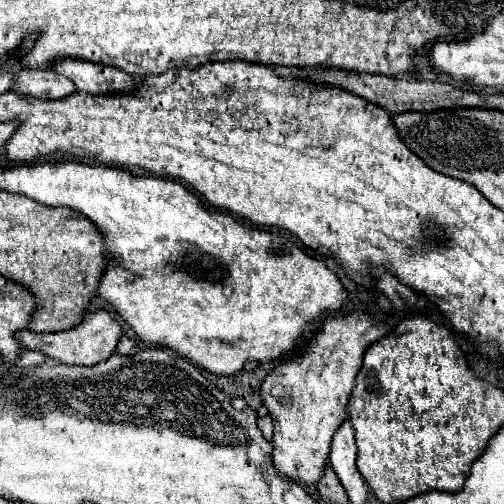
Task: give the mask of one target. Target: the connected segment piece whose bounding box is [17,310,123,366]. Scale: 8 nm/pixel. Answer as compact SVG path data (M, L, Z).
M107 310L85 314L83 322L77 328L71 328L71 330L65 330L65 332L31 332L31 330L21 330L17 334L17 338L29 350L41 350L45 356L55 358L55 360L59 360L63 364L83 364L83 366L93 366L97 362L107 360L111 354L115 354L121 336L123 336L121 326L117 324L117 320Z

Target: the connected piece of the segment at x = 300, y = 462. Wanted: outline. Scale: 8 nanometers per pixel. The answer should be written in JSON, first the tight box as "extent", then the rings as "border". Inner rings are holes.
{"extent":[261,313,391,488],"border":[[[363,313],[327,318],[301,358],[281,362],[267,374],[261,384],[261,398],[273,418],[273,466],[281,476],[305,488],[317,486],[329,460],[331,438],[347,418],[345,406],[363,354],[371,342],[381,340],[389,330],[391,324],[375,322]]]}

